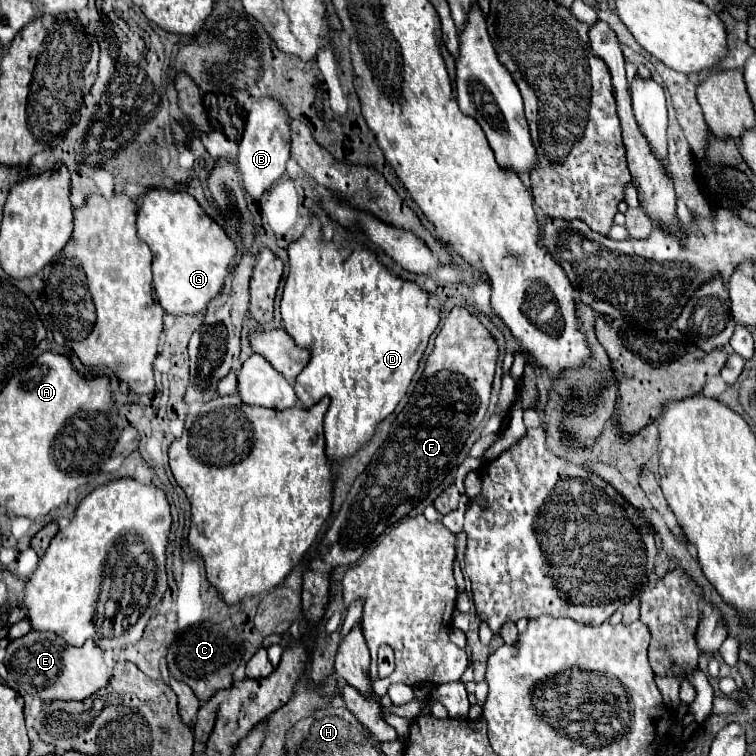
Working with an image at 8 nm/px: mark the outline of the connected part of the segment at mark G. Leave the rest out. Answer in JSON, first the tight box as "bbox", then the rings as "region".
{"bbox":[137,188,235,314],"region":[[[163,188],[147,190],[145,196],[139,198],[137,208],[137,234],[153,252],[153,288],[161,308],[169,314],[197,314],[207,308],[207,304],[219,294],[225,276],[229,274],[229,266],[235,258],[235,244],[225,234],[225,230],[213,222],[197,200],[187,192],[171,192]]]}

